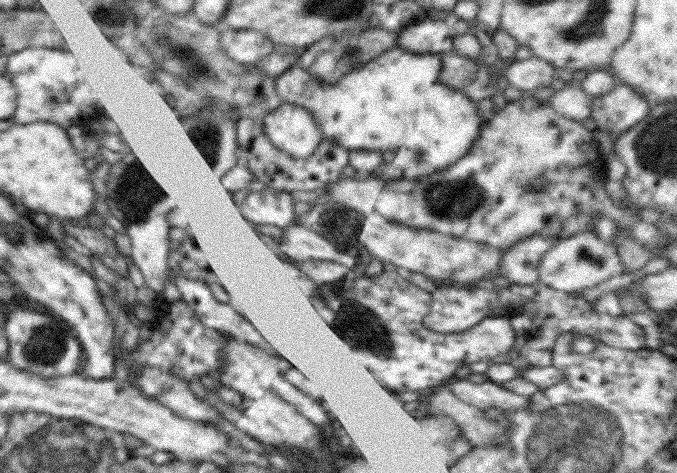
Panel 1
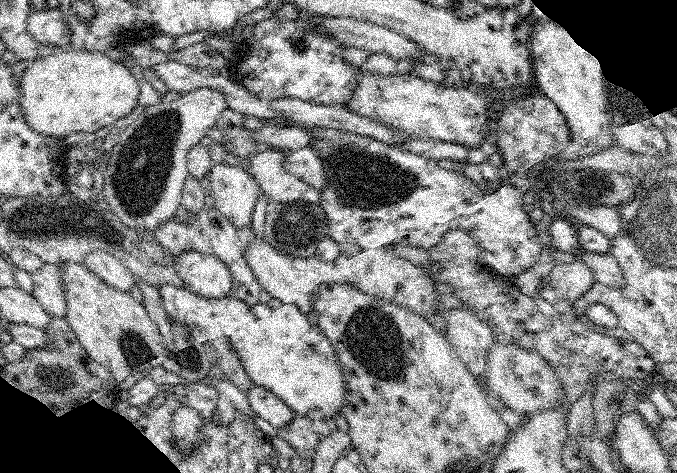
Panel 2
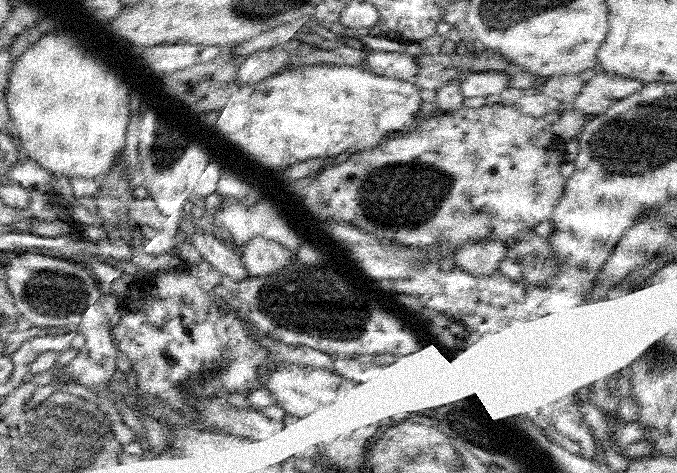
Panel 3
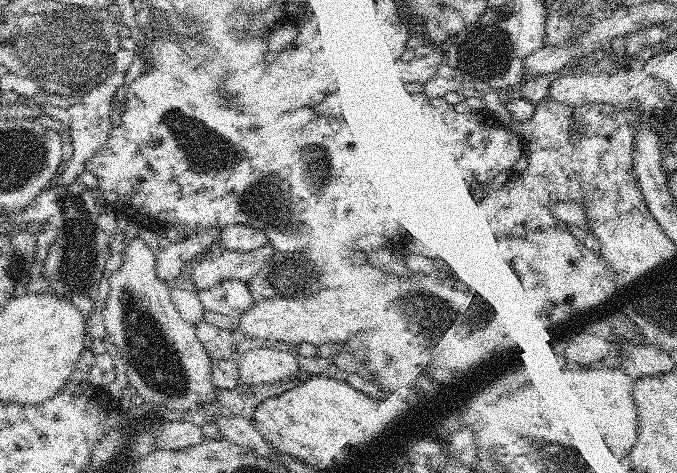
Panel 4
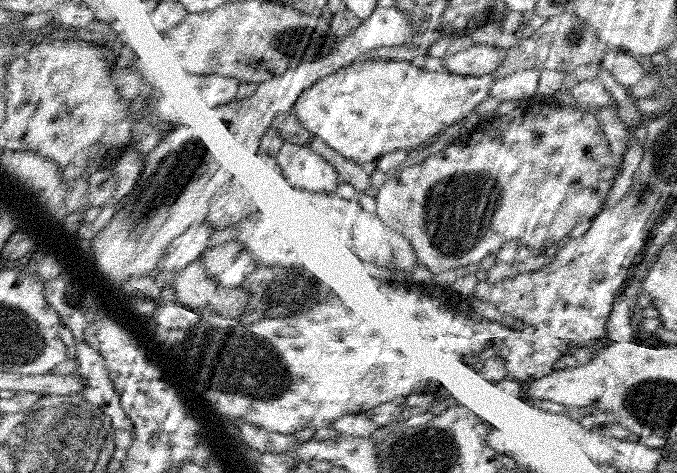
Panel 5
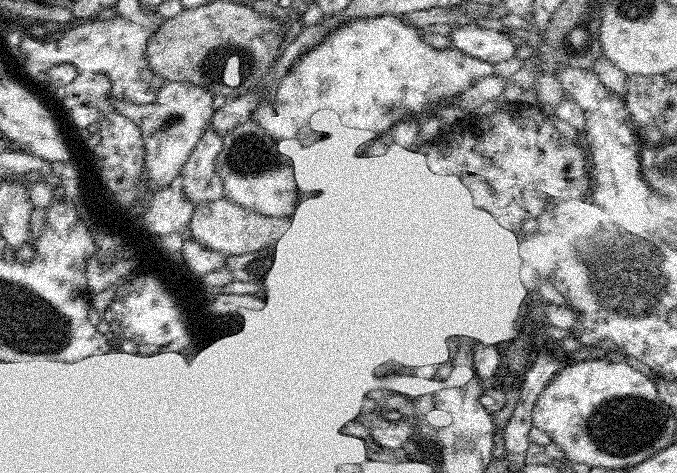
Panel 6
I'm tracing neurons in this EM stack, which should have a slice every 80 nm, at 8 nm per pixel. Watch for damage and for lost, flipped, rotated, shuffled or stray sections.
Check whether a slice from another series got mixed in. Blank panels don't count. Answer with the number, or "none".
none

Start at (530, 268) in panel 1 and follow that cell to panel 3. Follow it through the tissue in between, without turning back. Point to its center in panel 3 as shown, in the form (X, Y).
(481, 260)

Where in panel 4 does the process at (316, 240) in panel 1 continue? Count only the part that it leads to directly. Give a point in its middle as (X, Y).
(243, 265)

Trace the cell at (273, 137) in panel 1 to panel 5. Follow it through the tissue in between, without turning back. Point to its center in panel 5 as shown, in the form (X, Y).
(302, 169)

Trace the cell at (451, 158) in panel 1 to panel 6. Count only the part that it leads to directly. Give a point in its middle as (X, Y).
(359, 78)

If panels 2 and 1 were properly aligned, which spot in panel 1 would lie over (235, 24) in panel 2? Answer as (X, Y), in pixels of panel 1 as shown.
(116, 333)

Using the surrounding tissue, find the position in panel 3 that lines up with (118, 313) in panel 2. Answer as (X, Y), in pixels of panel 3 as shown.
(221, 17)

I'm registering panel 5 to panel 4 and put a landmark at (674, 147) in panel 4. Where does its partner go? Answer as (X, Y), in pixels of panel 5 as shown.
(655, 314)

